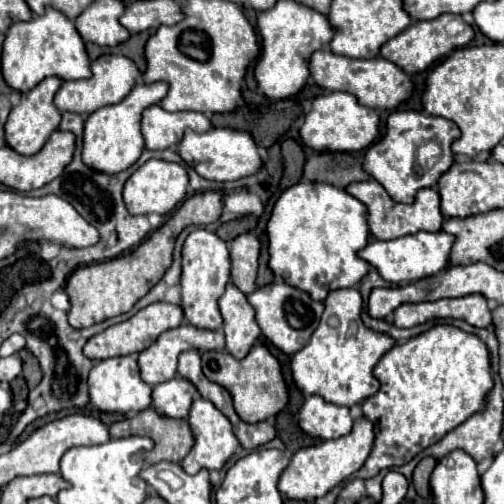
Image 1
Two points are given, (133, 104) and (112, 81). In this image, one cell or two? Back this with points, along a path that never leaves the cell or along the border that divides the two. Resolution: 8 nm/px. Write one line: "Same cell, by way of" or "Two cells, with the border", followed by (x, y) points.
Two cells, with the border (85, 117), (90, 116), (90, 113), (94, 113), (100, 107), (120, 103), (130, 94), (130, 91), (137, 85), (137, 82), (141, 80)

